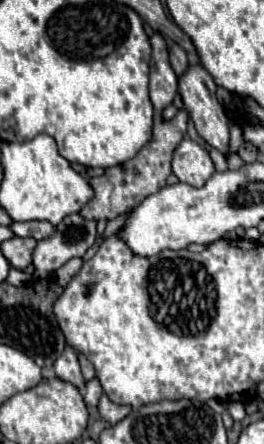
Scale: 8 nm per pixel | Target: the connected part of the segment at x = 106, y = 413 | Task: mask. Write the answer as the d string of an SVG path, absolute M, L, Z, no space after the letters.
M105 394L101 396L97 408L99 408L101 418L107 420L109 424L117 424L119 420L123 420L123 418L131 412L131 406L119 406L119 404L113 404Z

